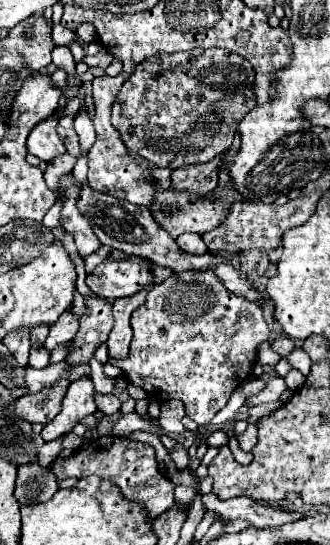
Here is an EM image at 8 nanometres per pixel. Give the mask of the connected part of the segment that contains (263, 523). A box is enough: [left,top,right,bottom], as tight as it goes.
[202,493,306,527]

